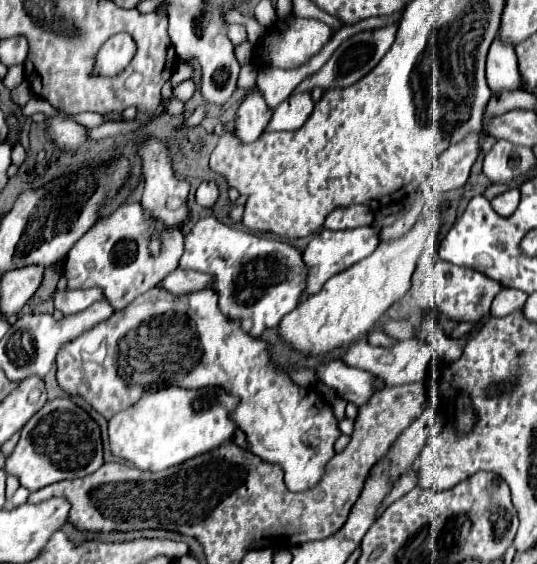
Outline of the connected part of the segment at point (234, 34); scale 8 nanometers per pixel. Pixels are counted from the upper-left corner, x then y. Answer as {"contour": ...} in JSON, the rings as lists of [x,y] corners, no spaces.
{"contour":[[[231,24],[231,26],[229,26],[229,40],[233,42],[233,46],[243,44],[243,42],[247,40],[247,32],[245,32],[245,28],[239,26],[239,24]]]}

